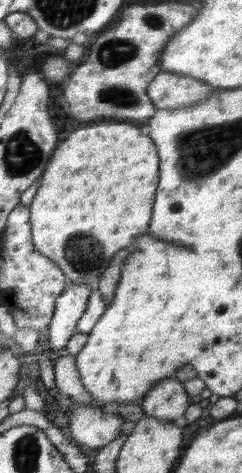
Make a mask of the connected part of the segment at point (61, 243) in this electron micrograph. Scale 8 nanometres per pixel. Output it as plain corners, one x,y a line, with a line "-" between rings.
93,123
89,127
77,129
77,133
73,133
63,145
61,149
57,149
57,153
53,155
53,165
49,165
45,177
41,177
41,186
34,198
34,202
30,205
32,208
32,223
34,242
36,249
50,257
59,267
64,269
70,283
83,284
91,286
93,290
99,290
99,283
103,278
103,273
108,271
109,266
119,252
123,252
128,248
137,235
149,232
153,223
154,213
156,210
157,185
160,182
160,159
159,151
155,141
149,135
143,135
143,131
131,123

